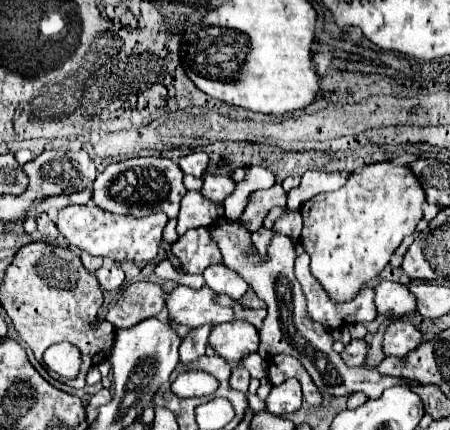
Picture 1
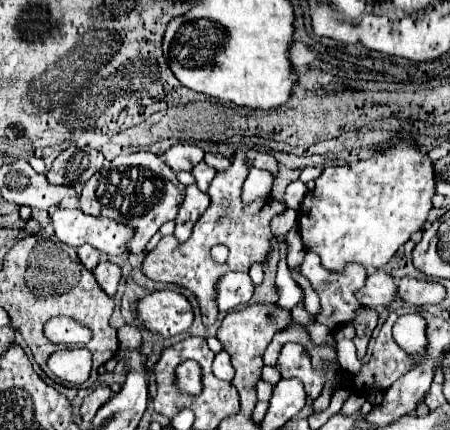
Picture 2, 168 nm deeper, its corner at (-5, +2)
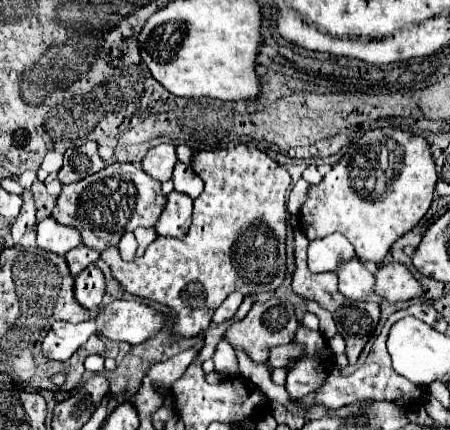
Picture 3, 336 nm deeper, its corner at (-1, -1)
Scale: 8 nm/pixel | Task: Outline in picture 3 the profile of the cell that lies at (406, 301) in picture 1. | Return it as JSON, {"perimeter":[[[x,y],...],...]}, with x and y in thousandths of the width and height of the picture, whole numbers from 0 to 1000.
{"perimeter":[[[789,598],[753,616],[753,677],[784,700],[811,700],[833,677],[833,640],[811,626],[811,616]]]}

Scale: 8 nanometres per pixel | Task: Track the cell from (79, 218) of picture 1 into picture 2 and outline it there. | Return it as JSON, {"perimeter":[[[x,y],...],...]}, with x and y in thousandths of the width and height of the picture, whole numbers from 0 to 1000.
{"perimeter":[[[131,484],[113,502],[113,521],[122,535],[122,553],[153,572],[202,567],[220,586],[233,591],[273,591],[278,567],[291,558],[296,535],[287,526],[269,526],[242,507],[193,502],[180,488],[144,488]]]}

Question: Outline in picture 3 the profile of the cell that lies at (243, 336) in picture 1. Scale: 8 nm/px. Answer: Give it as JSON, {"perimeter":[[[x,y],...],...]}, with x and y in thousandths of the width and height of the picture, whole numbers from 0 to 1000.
{"perimeter":[[[602,691],[593,700],[571,700],[562,705],[558,723],[536,742],[536,747],[522,747],[496,779],[496,788],[504,798],[513,798],[522,812],[536,812],[544,816],[558,840],[567,844],[584,844],[593,840],[598,830],[598,807],[607,802],[633,802],[651,788],[656,770],[664,760],[664,747],[656,737],[656,723],[651,723],[651,709],[642,700],[624,700],[616,691]]]}

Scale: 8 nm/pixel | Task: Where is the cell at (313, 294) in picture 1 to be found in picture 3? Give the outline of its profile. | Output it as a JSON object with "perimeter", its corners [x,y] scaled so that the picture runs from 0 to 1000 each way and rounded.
{"perimeter":[[[740,542],[731,551],[691,560],[682,593],[687,593],[687,607],[682,607],[687,630],[691,635],[722,635],[722,630],[744,630],[758,607],[784,602],[789,584],[767,547]]]}

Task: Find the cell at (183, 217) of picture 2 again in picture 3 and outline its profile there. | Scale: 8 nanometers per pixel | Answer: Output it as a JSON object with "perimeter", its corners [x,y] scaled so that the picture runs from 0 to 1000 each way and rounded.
{"perimeter":[[[384,444],[371,458],[367,491],[358,495],[344,533],[353,547],[407,556],[420,537],[424,505],[429,505],[429,463],[420,463],[420,453],[411,449]]]}

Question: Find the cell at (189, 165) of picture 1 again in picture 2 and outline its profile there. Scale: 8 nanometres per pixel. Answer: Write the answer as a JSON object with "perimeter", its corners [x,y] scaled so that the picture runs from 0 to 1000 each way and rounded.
{"perimeter":[[[389,335],[362,358],[362,372],[384,400],[424,400],[424,391],[451,372],[451,349],[429,335]]]}

